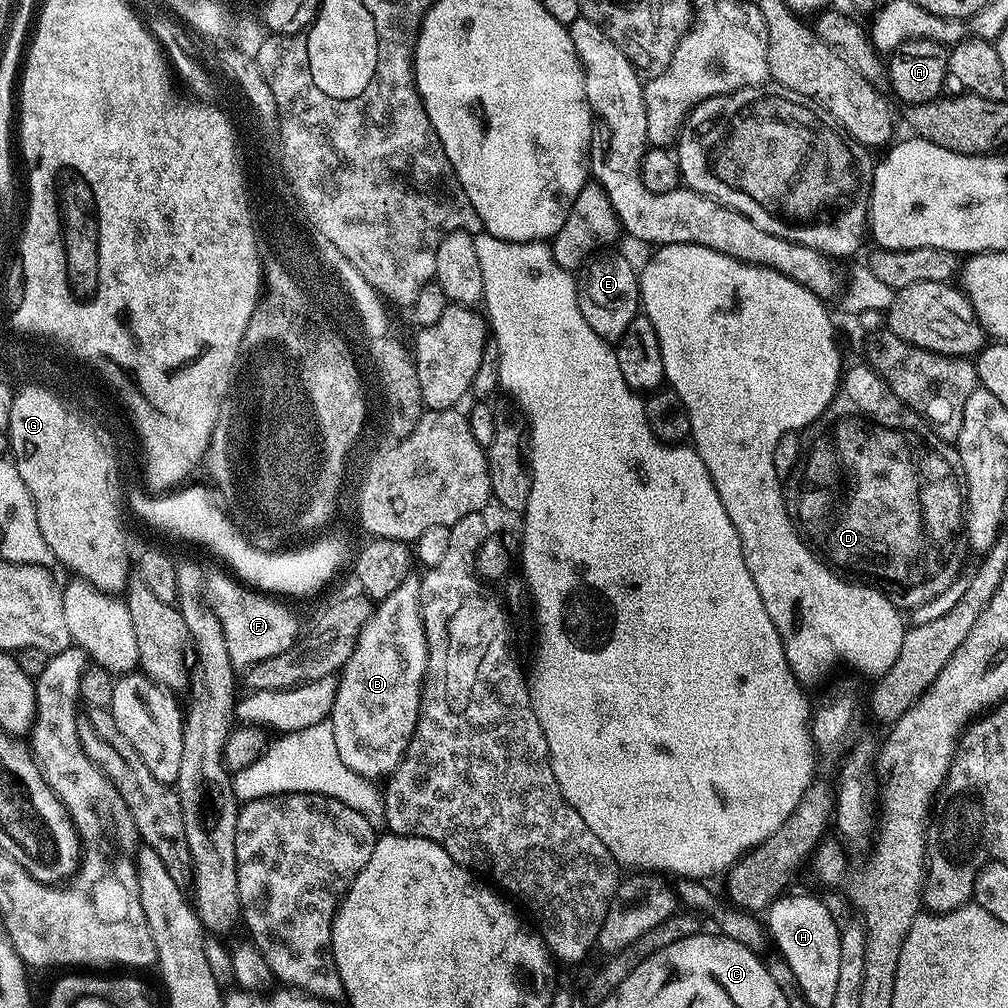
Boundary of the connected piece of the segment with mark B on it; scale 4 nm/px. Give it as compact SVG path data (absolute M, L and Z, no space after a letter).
M410 574L384 600L375 605L372 616L366 622L354 654L340 669L334 694L334 706L330 723L334 730L334 746L338 746L338 758L347 768L373 782L383 781L404 760L404 751L416 733L416 724L420 720L420 706L424 699L424 675L428 669L428 647L426 630L420 613L421 577Z

